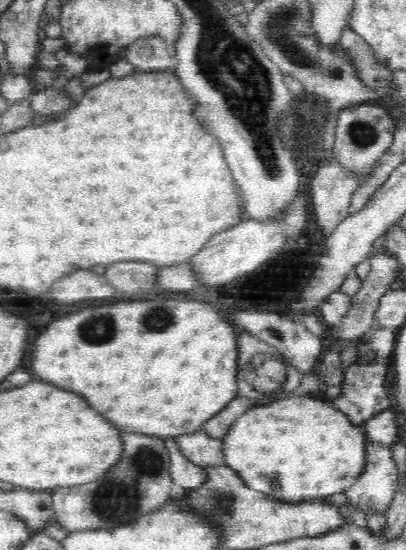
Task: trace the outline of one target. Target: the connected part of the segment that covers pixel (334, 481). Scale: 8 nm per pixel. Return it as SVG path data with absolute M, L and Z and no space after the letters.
M304 395L277 399L246 410L232 424L222 442L225 464L238 474L246 486L283 503L299 503L348 491L364 473L367 440L362 426L354 425L346 413L337 410L332 402Z

